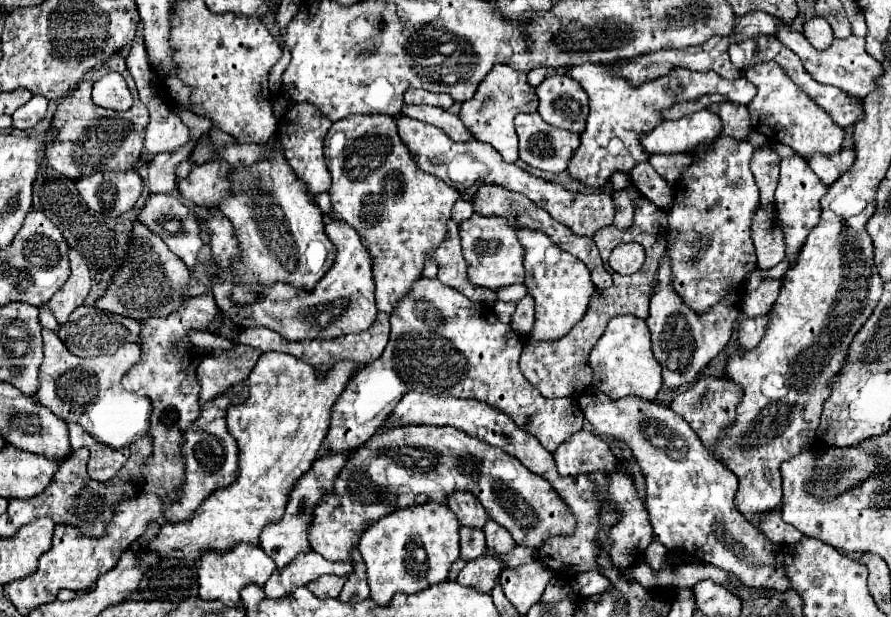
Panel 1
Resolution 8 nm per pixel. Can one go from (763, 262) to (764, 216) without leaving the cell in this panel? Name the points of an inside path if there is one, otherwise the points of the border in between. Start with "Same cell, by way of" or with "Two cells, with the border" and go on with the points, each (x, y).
Same cell, by way of (758, 235)

